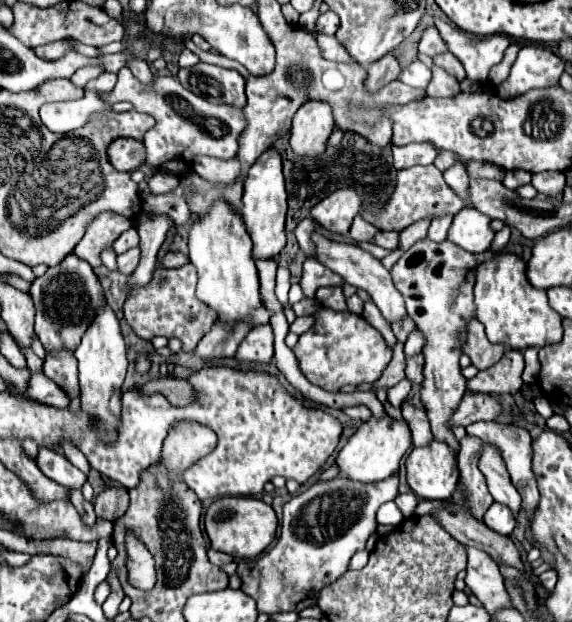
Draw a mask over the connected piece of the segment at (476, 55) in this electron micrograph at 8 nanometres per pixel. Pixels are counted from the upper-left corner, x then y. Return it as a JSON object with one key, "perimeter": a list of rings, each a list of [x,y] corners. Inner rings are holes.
{"perimeter":[[[440,18],[434,20],[442,40],[448,50],[464,64],[466,76],[474,82],[484,82],[494,64],[498,64],[504,56],[504,50],[510,44],[508,36],[494,34],[492,38],[476,38]]]}

